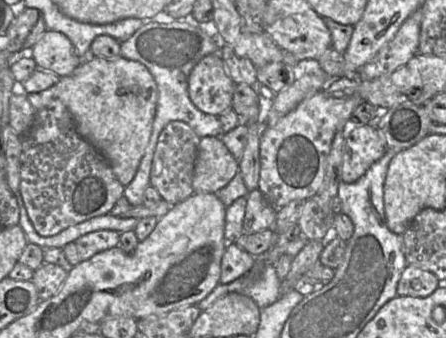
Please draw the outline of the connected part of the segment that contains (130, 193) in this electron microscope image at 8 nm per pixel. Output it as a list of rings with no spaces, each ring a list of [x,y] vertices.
[[[191,16],[183,20],[153,18],[145,21],[128,40],[120,43],[120,56],[145,65],[152,74],[159,91],[151,137],[132,182],[124,189],[124,196],[132,206],[143,204],[143,195],[150,186],[150,173],[158,138],[171,121],[183,121],[200,137],[222,135],[217,116],[200,111],[188,93],[188,77],[197,63],[207,55],[218,53],[221,42],[209,25],[199,25]]]

